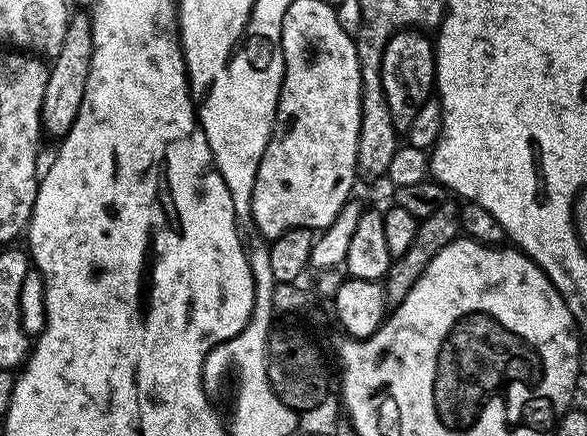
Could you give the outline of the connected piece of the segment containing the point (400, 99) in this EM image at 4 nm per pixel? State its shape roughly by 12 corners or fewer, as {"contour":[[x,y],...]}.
{"contour":[[415,28],[384,48],[382,87],[399,132],[436,90],[436,46]]}

